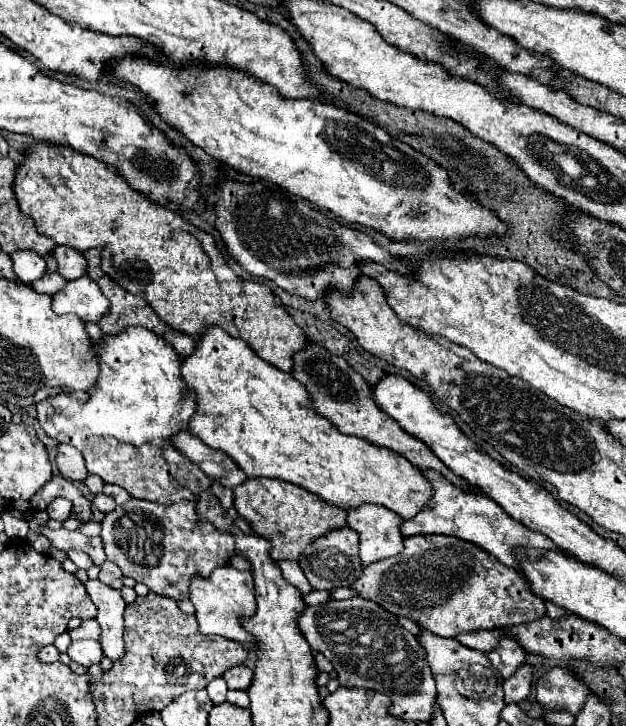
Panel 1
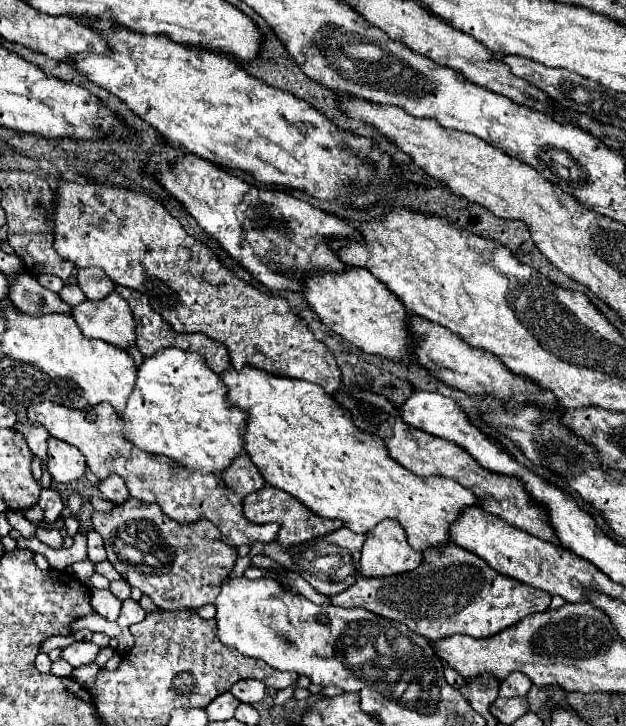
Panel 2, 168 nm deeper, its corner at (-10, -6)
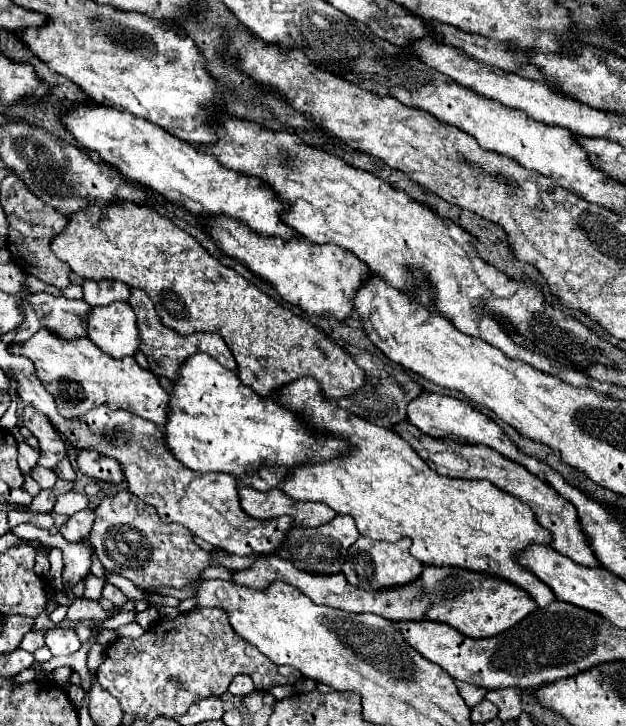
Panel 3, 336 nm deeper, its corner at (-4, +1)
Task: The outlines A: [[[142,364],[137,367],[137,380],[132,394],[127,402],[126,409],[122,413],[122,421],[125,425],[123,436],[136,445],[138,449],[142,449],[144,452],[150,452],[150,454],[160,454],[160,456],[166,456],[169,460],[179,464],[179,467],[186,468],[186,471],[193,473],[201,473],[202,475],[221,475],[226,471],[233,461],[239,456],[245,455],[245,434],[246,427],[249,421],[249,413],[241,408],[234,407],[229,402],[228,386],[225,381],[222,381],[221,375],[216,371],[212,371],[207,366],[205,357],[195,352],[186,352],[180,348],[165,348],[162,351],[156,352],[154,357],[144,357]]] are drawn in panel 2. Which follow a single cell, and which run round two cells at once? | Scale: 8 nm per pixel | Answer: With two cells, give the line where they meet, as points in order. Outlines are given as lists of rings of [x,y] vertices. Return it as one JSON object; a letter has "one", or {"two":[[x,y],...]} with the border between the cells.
{"A":"one"}

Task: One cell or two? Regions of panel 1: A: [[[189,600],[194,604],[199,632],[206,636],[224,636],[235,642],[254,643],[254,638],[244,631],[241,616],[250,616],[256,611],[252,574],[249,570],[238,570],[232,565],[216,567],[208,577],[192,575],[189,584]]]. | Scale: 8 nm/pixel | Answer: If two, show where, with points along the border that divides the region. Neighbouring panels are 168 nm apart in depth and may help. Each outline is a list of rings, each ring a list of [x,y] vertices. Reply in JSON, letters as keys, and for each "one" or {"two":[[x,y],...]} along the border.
{"A":"one"}

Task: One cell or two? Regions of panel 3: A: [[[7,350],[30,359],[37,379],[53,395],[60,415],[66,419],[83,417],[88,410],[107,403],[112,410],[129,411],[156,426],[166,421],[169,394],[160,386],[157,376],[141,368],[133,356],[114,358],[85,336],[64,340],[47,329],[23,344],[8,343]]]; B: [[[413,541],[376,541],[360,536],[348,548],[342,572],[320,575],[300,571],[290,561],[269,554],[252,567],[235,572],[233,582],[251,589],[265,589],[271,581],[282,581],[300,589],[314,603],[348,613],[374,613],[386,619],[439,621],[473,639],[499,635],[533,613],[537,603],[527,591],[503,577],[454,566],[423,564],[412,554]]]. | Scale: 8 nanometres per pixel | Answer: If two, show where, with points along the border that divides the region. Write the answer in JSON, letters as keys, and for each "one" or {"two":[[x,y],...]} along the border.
{"A":"one","B":{"two":[[423,564],[418,577],[409,583],[377,589],[358,587],[343,574],[343,571]]}}

